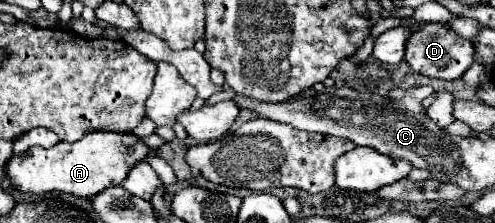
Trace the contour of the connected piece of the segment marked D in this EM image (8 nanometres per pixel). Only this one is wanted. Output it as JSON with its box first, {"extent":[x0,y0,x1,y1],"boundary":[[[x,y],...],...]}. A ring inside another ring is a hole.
{"extent":[402,17,474,81],"boundary":[[[404,17],[402,25],[410,27],[410,37],[406,41],[406,61],[416,73],[452,81],[462,77],[464,71],[472,65],[474,45],[468,39],[458,37],[448,25],[434,21],[418,21],[414,17]]]}

